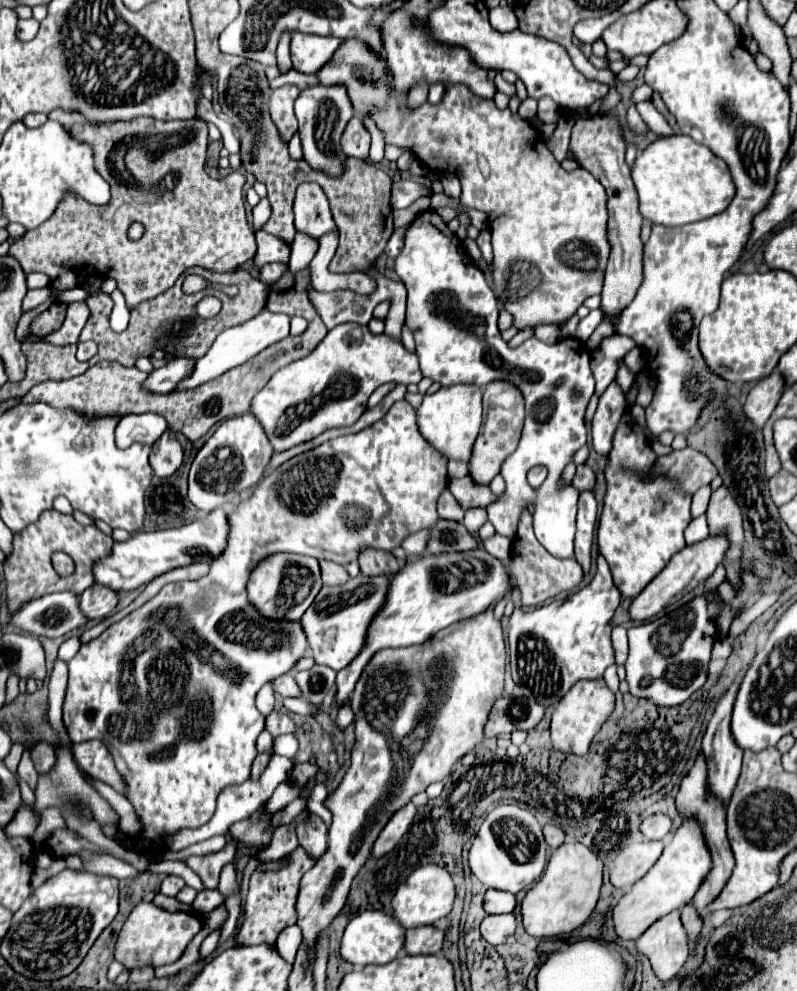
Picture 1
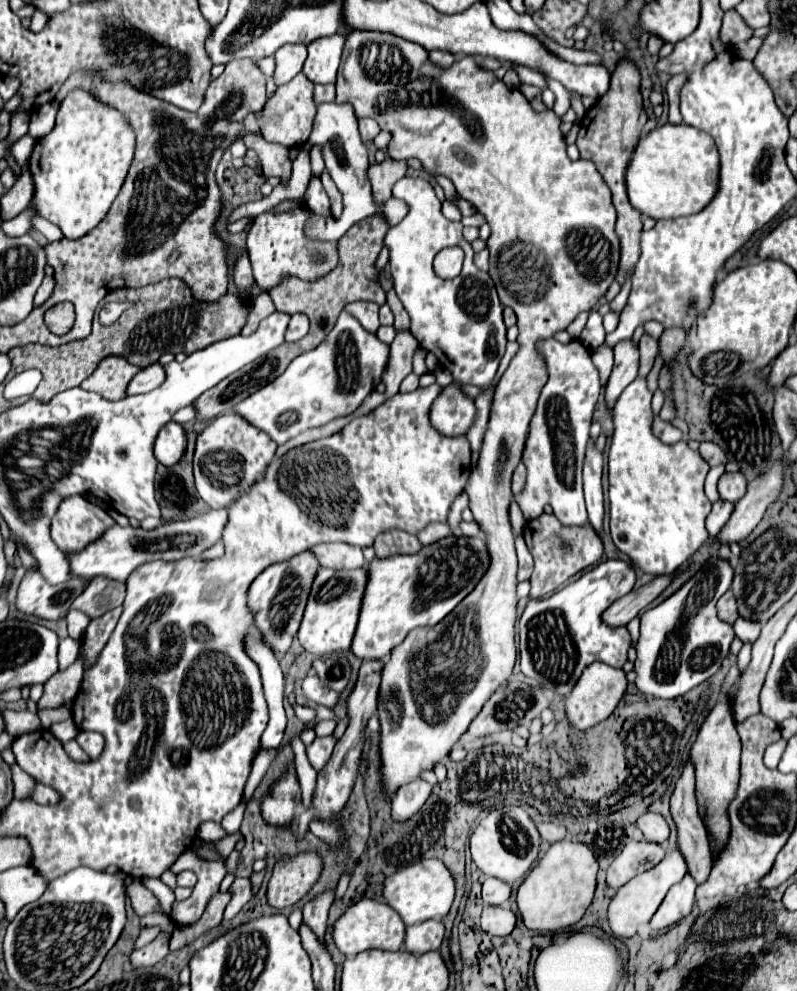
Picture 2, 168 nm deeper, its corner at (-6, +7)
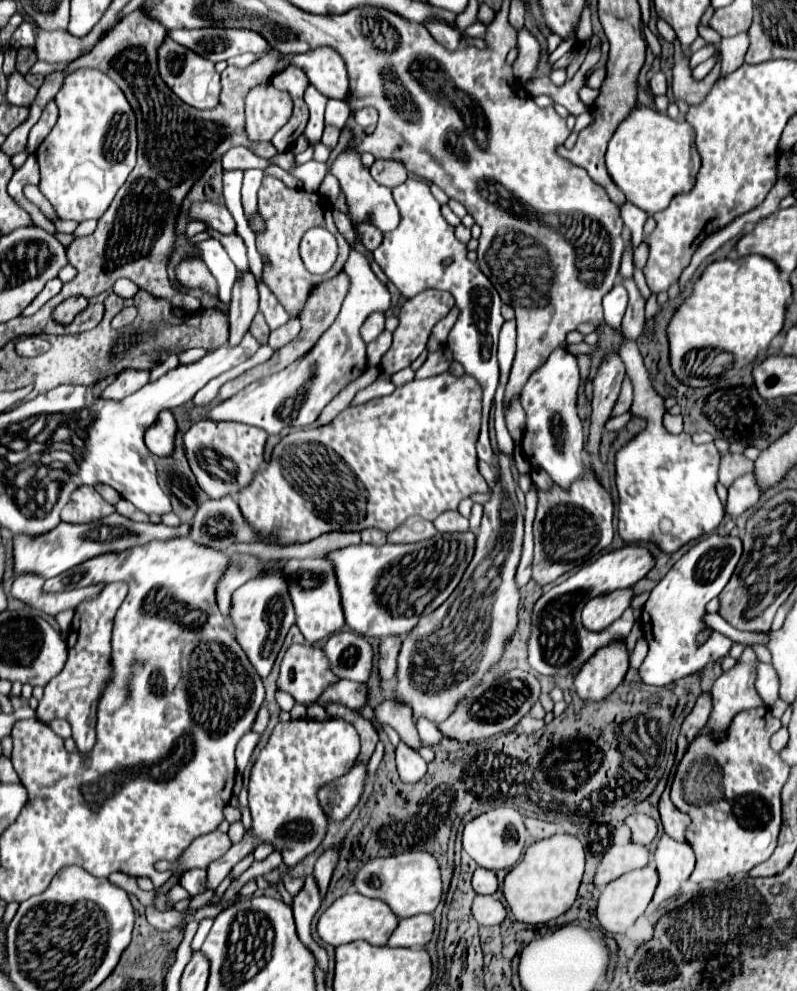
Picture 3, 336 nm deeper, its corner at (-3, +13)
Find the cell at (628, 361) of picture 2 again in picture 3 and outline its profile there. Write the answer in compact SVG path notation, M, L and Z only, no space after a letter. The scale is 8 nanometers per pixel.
M634 278L622 280L622 284L626 286L628 296L630 296L626 314L622 318L622 336L630 338L630 340L638 340L638 336L644 330L644 300L642 300L642 296L636 290Z

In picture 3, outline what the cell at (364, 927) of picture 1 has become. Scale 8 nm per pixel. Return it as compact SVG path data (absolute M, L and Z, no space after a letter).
M348 892L344 896L340 896L318 920L318 936L332 946L340 946L340 944L348 944L354 940L366 940L374 946L386 946L388 938L392 936L392 932L398 926L398 916L390 910L390 906L382 900L374 900L368 896L362 896L358 892Z

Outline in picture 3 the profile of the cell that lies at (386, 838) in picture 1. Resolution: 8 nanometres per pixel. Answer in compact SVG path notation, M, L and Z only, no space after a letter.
M406 744L396 746L396 764L398 764L398 774L404 784L414 784L426 774L426 762L424 758L408 748Z

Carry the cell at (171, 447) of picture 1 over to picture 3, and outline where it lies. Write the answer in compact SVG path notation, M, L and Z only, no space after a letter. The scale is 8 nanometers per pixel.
M162 410L158 420L146 430L144 442L152 454L170 456L174 452L174 436L176 436L176 420L170 410Z

